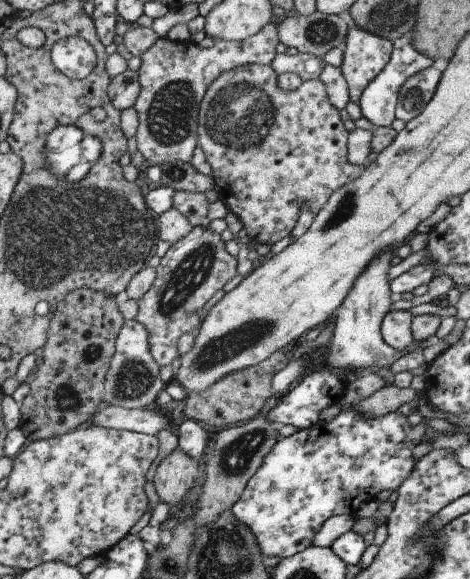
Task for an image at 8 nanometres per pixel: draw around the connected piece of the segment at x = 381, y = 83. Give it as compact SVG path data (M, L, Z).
M409 31L407 35L403 35L394 42L395 50L393 51L392 59L388 62L388 66L372 83L369 83L367 90L364 92L362 99L363 117L376 127L387 128L395 122L401 86L404 85L408 78L420 73L422 68L427 68L433 63L432 59L422 55L416 49L412 39L413 35L413 32Z

